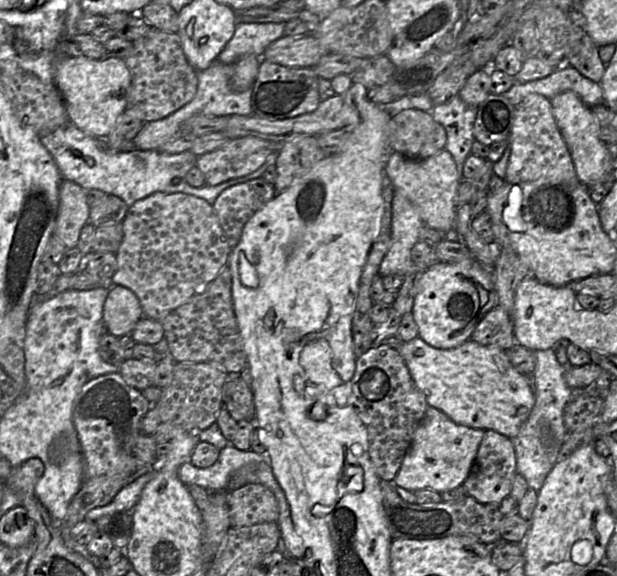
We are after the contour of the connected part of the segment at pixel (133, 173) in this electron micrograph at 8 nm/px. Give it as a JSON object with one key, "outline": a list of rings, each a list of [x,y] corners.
{"outline":[[[68,122],[54,132],[45,135],[41,138],[41,142],[53,157],[63,179],[73,181],[85,190],[98,189],[107,195],[117,196],[121,198],[128,205],[128,207],[132,206],[135,202],[155,193],[184,193],[203,199],[213,206],[222,192],[233,186],[248,182],[247,175],[237,179],[229,180],[216,186],[210,186],[206,184],[200,188],[193,187],[187,181],[187,174],[193,167],[196,166],[198,157],[191,151],[186,151],[179,154],[167,154],[160,150],[144,151],[136,149],[126,153],[114,151],[104,152],[104,150],[101,150],[97,147],[94,137],[84,133],[71,122]]]}

